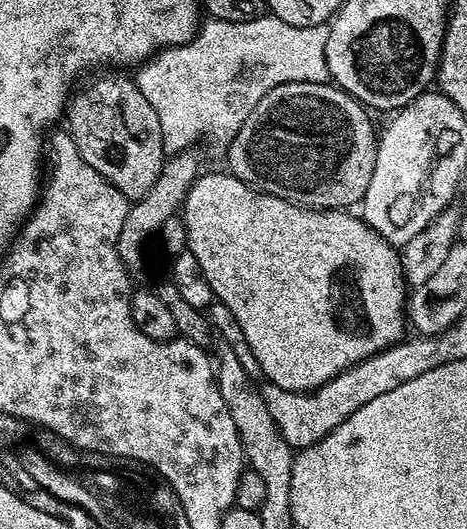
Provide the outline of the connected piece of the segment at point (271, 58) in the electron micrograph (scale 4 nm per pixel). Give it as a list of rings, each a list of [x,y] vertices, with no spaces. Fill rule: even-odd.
[[[274,16],[249,20],[245,24],[229,24],[229,20],[211,18],[200,25],[195,37],[180,46],[168,46],[148,58],[134,71],[133,79],[145,99],[153,106],[161,124],[167,152],[190,150],[198,138],[230,143],[235,133],[249,120],[249,112],[273,88],[290,82],[326,82],[325,42],[330,25],[294,26]]]

